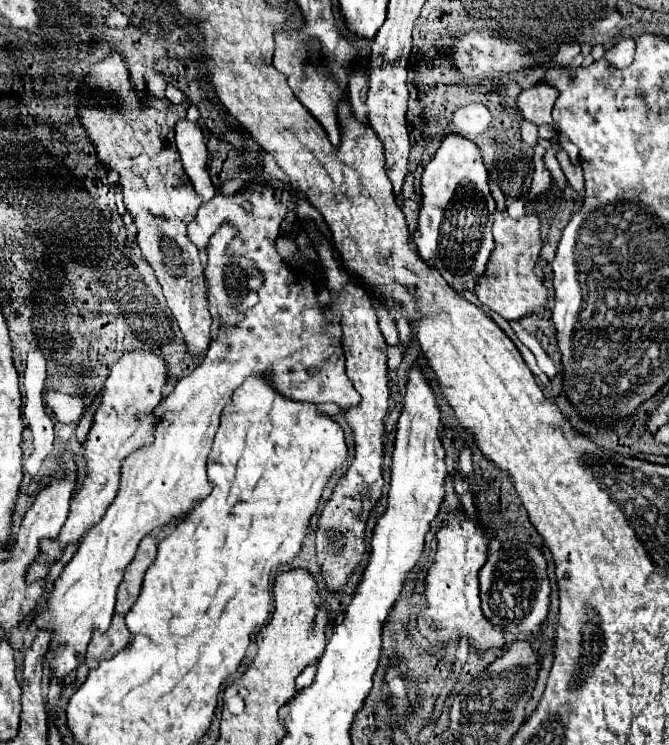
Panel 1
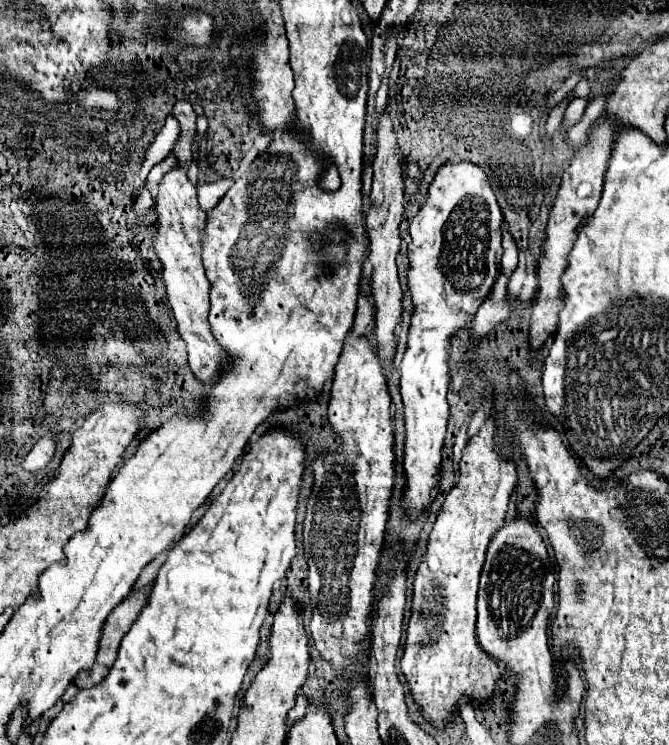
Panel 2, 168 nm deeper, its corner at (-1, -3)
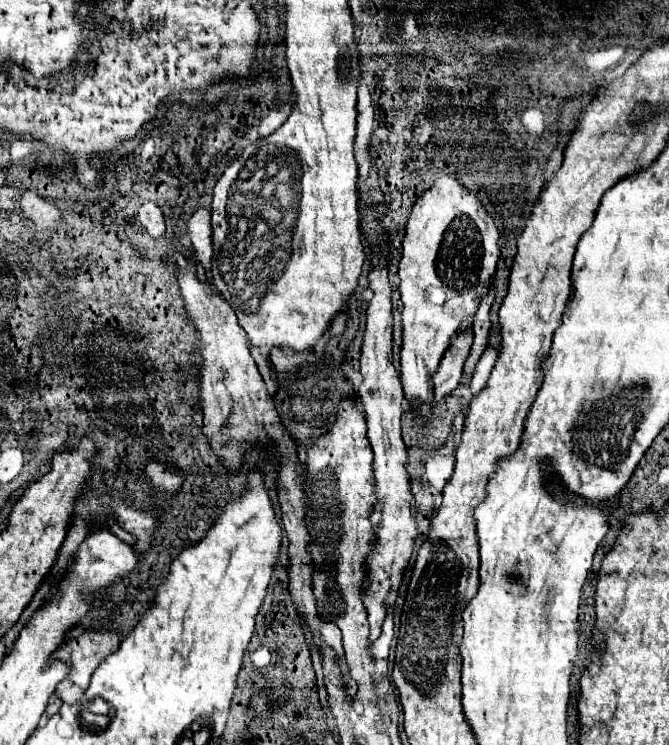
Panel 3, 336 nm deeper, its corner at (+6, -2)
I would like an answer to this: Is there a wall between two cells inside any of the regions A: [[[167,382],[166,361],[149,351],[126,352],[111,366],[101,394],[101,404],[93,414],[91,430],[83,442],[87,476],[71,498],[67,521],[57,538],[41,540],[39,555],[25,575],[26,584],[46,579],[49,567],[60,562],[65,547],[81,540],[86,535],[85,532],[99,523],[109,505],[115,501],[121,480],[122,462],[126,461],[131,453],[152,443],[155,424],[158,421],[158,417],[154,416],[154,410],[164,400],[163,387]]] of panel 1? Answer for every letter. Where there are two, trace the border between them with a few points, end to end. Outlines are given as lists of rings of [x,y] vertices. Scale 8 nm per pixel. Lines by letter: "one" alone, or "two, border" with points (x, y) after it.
A: one

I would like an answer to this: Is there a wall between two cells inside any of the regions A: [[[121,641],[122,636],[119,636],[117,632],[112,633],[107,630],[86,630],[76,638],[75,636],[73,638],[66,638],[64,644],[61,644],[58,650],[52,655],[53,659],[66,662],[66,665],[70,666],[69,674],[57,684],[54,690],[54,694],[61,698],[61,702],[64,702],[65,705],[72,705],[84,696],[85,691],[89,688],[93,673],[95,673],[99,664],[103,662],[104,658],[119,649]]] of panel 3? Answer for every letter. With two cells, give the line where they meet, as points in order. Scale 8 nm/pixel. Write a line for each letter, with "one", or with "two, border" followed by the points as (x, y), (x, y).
A: one

